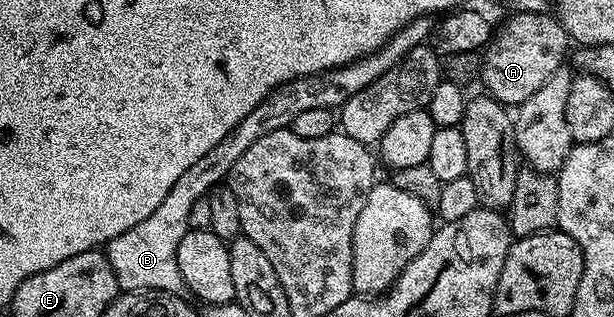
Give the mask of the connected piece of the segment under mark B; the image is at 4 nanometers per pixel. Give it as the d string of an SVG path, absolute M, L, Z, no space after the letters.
M431 17L415 18L410 20L398 31L382 48L367 54L365 58L360 58L356 62L351 62L345 66L339 66L333 70L323 70L321 74L311 74L305 78L296 78L293 82L288 82L281 86L276 93L271 94L242 124L234 127L220 143L217 144L194 168L190 168L174 184L162 202L146 218L142 224L134 224L130 232L124 232L122 236L116 236L106 244L106 253L110 264L114 268L116 278L120 282L121 291L124 292L157 292L164 290L165 295L180 294L184 290L182 272L178 272L178 244L182 244L182 236L186 236L188 229L188 217L194 209L194 204L198 204L200 198L207 198L208 194L221 185L227 179L229 172L238 164L238 159L254 140L262 140L270 132L289 129L294 120L294 116L306 112L309 108L326 108L335 111L343 106L350 96L358 96L362 88L374 84L378 76L386 76L394 64L398 64L414 48L425 45L432 37L432 27L434 25Z

